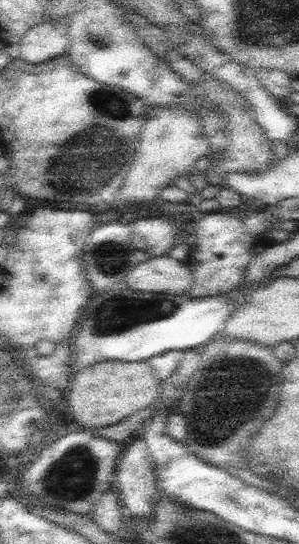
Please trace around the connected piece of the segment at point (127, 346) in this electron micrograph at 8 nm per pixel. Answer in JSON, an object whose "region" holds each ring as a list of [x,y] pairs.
{"region":[[[120,286],[92,297],[82,308],[85,321],[73,343],[73,374],[101,361],[137,363],[173,350],[188,350],[208,343],[219,335],[236,310],[230,293],[191,298],[189,293],[149,293]]]}

